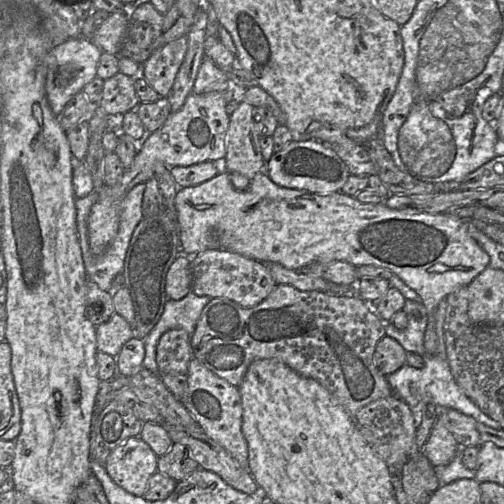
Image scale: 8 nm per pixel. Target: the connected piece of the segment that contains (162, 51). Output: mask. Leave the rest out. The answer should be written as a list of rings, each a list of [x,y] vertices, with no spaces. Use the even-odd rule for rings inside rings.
[[[182,36],[156,49],[142,64],[140,75],[160,97],[169,94],[187,48],[187,36]]]

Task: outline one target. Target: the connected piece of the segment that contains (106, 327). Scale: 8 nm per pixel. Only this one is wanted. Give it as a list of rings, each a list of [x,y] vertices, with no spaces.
[[[119,314],[96,327],[98,351],[117,357],[123,345],[133,338],[132,326]]]

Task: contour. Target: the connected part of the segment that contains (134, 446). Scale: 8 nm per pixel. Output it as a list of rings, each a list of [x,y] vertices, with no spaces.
[[[131,437],[110,453],[104,466],[118,486],[143,497],[151,476],[158,469],[158,458],[140,437]]]

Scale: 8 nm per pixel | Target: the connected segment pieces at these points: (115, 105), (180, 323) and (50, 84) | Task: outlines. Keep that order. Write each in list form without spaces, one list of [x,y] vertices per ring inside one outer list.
[[[118,72],[104,80],[99,105],[106,114],[115,115],[135,110],[140,100],[134,87],[134,78]]]
[[[192,291],[181,300],[169,299],[159,321],[143,340],[145,344],[143,367],[158,374],[156,351],[161,336],[173,329],[183,329],[191,336],[195,331],[203,308],[211,300],[212,298],[209,296],[198,296]]]
[[[77,37],[53,47],[45,56],[46,96],[55,116],[59,117],[71,98],[82,91],[97,74],[97,66],[102,51],[89,39]]]

